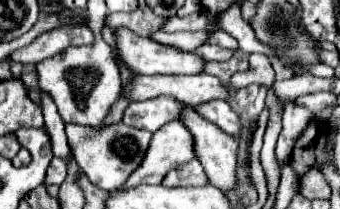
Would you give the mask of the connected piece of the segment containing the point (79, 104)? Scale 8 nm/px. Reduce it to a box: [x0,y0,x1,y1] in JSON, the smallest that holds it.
[36,20,122,126]

